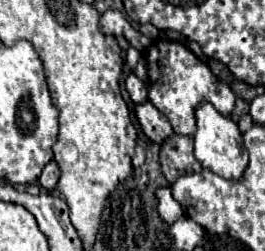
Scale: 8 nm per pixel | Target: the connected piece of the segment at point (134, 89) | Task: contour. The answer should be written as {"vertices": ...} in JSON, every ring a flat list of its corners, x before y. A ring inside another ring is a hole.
{"vertices":[[129,74,127,76,125,88,127,88,127,92,129,92,129,96,131,96,131,100,135,104,141,104,141,100,147,100,147,86,135,74]]}

